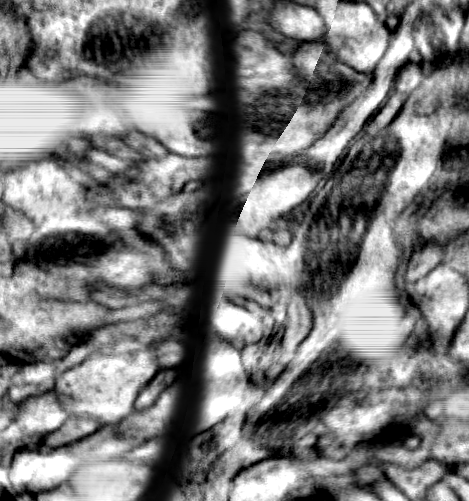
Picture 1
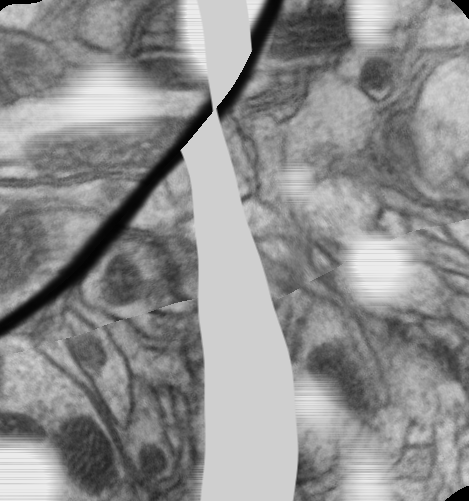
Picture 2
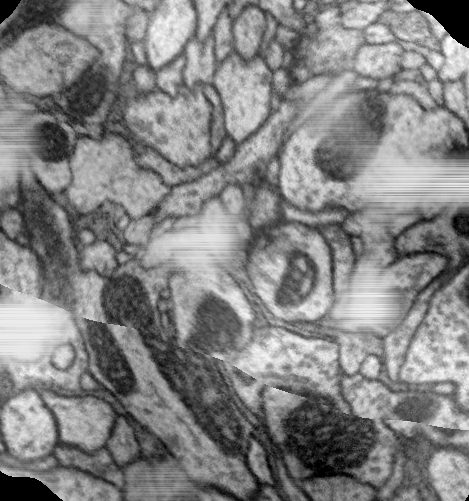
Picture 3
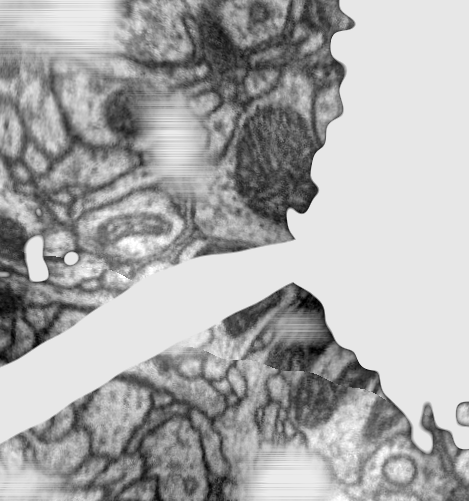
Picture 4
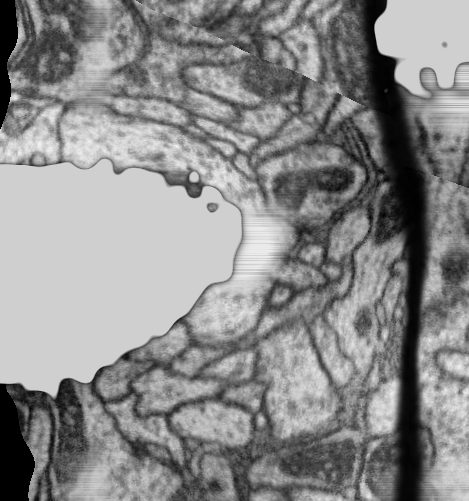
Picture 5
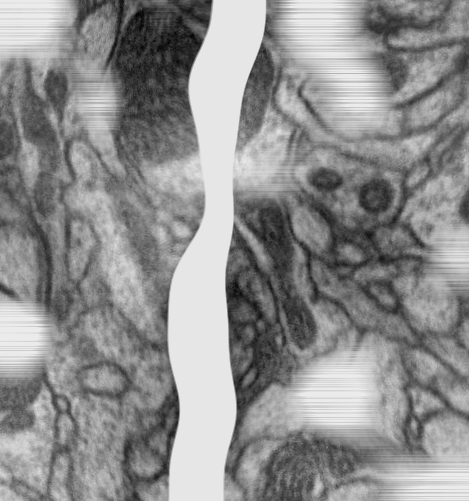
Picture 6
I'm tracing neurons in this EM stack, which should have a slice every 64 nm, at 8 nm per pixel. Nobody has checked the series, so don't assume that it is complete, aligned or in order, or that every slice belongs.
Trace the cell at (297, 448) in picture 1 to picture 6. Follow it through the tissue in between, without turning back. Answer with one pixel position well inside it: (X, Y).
(157, 442)

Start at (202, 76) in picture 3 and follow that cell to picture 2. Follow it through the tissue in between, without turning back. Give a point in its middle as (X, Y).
(447, 256)

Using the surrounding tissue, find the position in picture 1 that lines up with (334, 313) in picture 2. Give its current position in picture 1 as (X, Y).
(145, 292)

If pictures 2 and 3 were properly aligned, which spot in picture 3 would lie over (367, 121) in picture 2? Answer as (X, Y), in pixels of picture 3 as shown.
(96, 132)

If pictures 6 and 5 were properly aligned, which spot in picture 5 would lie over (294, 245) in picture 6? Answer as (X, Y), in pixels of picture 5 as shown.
(366, 244)

